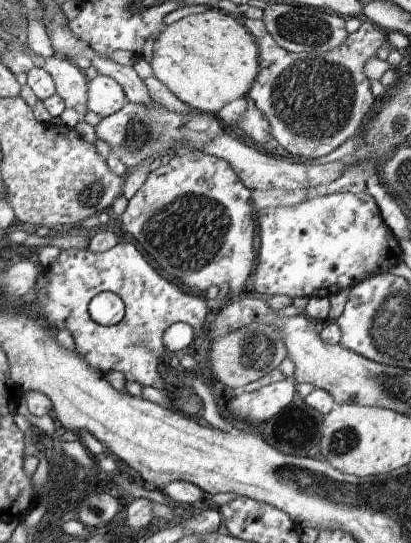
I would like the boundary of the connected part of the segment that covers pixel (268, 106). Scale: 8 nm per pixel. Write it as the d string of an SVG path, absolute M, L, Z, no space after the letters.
M241 18L240 22L253 35L259 51L259 73L248 91L247 99L267 118L272 136L283 149L287 149L291 155L303 156L305 160L317 159L361 133L376 98L371 92L371 80L365 75L364 67L371 57L377 57L379 48L388 42L388 31L363 19L361 27L355 33L349 33L345 43L335 49L321 53L295 53L283 50L269 35L262 20Z

